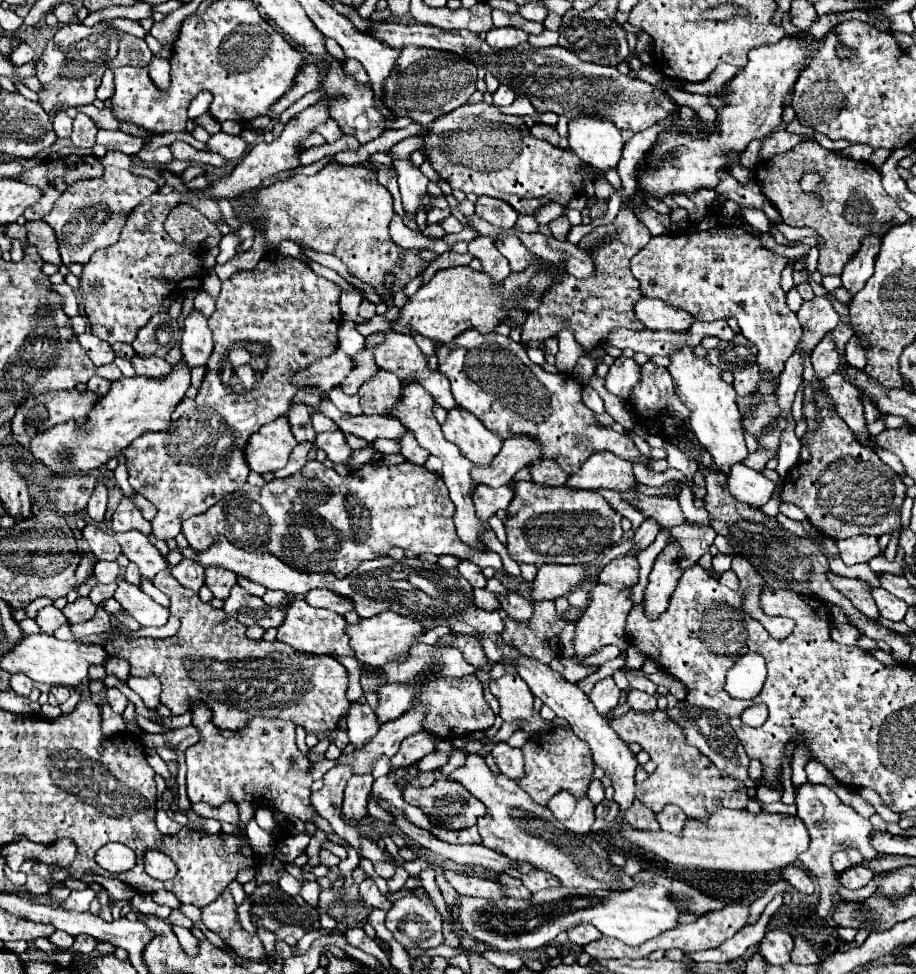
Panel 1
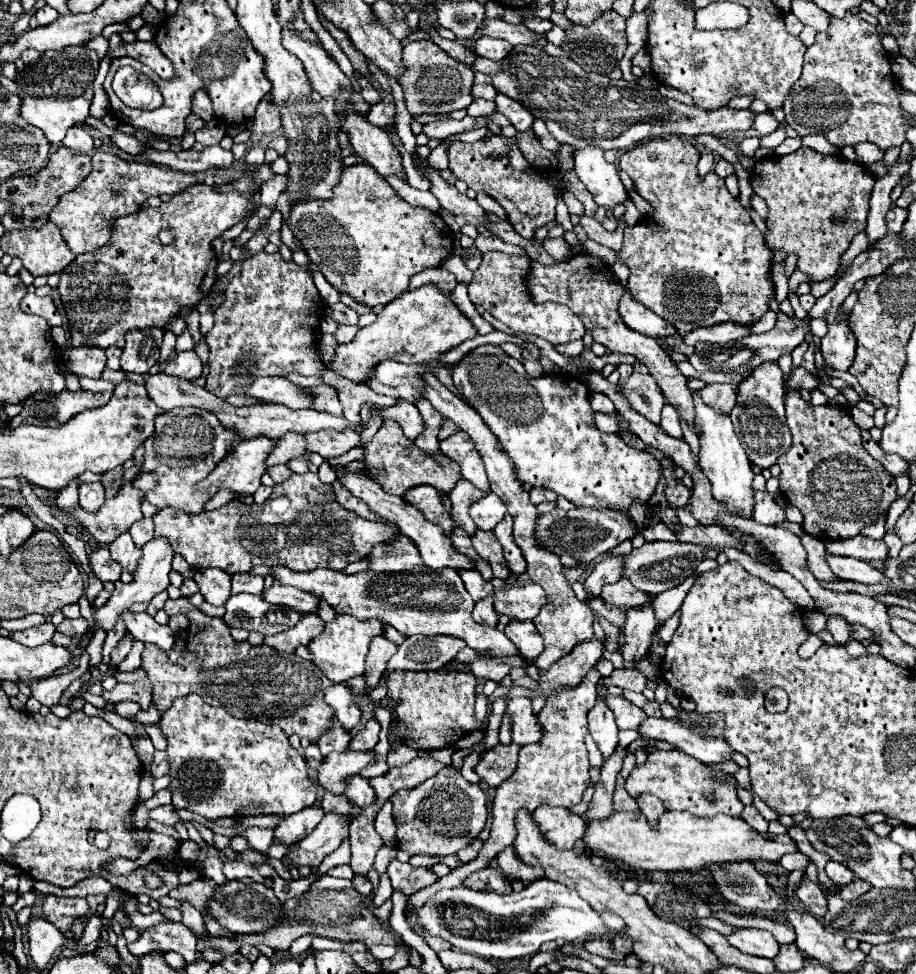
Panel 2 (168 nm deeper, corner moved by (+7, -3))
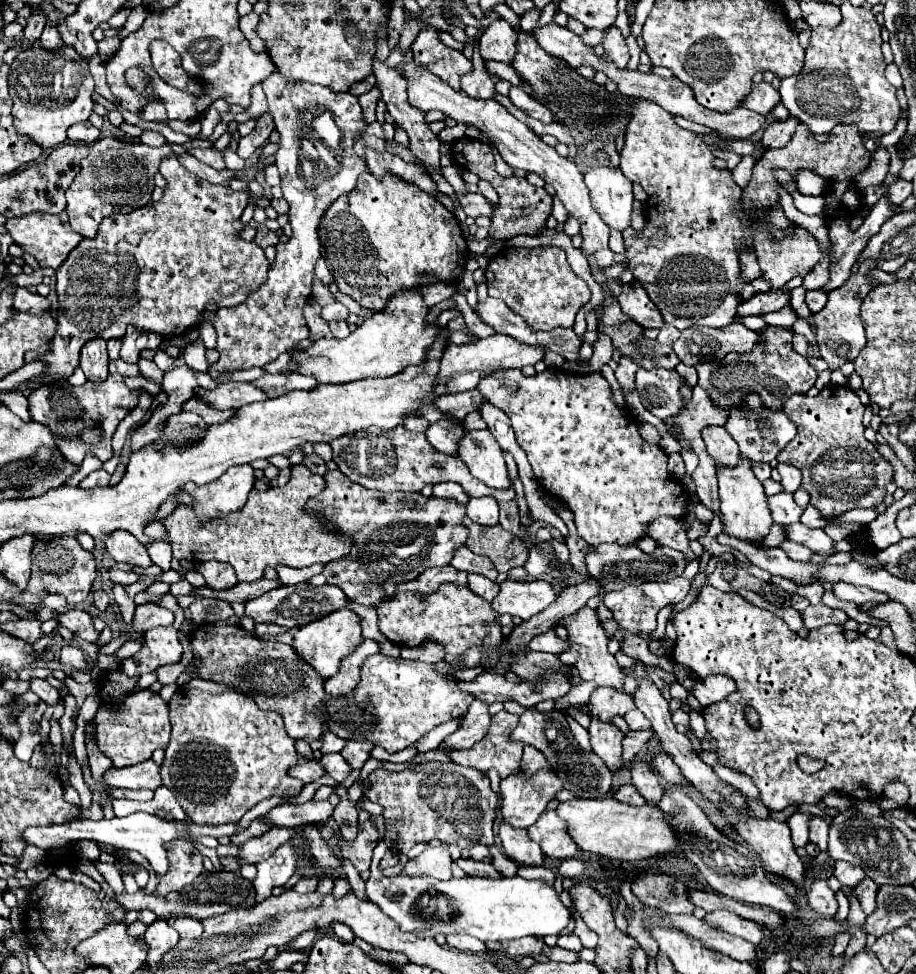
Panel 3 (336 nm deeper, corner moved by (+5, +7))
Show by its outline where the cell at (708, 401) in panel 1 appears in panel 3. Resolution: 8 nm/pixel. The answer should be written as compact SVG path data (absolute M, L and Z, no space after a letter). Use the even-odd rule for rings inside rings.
M739 458L739 464L735 468L717 464L719 472L719 498L721 498L721 514L723 514L723 532L729 536L737 536L741 540L761 542L761 538L769 532L771 526L771 514L765 502L765 492L761 482L751 470L751 462L747 458Z

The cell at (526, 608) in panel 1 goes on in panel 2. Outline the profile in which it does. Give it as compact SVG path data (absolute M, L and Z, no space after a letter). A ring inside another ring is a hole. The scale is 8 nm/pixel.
M511 622L507 628L505 628L505 634L507 638L515 644L517 652L527 660L527 662L533 662L545 648L545 642L541 638L541 634L537 632L535 624L533 622Z

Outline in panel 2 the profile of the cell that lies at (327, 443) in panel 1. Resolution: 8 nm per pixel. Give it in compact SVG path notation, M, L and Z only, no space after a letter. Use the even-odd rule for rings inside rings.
M353 472L353 474L347 474L343 478L343 484L347 484L347 488L351 488L351 492L355 492L355 496L359 496L369 508L375 508L375 512L379 512L385 520L393 522L399 526L399 530L403 530L419 548L421 552L421 558L423 562L431 568L431 570L439 570L439 568L453 568L457 572L461 570L475 570L475 560L457 552L451 544L451 538L449 534L443 532L443 528L439 528L437 524L431 524L423 518L423 514L419 512L419 508L415 508L413 504L409 504L405 498L401 496L391 496L387 492L381 492L381 488L373 482L373 480L367 480L367 476L363 476L361 472Z

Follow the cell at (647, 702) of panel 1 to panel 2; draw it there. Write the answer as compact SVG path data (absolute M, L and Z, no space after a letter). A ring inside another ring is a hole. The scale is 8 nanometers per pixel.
M605 696L605 704L611 708L611 712L615 714L615 722L619 726L619 730L637 730L639 724L647 718L645 712L641 708L637 708L635 704L631 704L629 700L625 700L623 696Z

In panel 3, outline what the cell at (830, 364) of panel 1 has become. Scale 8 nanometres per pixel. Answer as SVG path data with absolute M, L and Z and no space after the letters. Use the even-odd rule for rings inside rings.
M771 325L761 330L761 344L757 344L751 354L729 354L725 360L703 362L695 368L699 374L699 386L705 388L711 400L721 408L733 408L741 404L741 398L747 392L759 392L767 406L779 408L785 394L805 394L817 380L815 368L807 362L805 356L793 349L792 329Z

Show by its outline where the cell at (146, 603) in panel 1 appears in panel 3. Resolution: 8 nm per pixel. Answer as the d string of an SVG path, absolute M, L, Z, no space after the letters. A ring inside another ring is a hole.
M157 626L145 632L145 650L139 650L135 656L121 662L121 670L125 674L137 678L145 672L153 672L163 664L175 664L181 660L183 646L177 638L175 626Z

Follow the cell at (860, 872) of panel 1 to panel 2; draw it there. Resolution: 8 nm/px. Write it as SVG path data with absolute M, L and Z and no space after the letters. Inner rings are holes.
M855 878L851 884L847 884L847 888L841 888L841 898L851 902L851 900L857 900L859 896L863 896L871 886L859 878Z

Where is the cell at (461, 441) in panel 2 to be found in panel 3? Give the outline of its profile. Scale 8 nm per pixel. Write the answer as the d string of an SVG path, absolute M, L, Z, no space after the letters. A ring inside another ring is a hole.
M471 430L463 434L457 442L457 452L461 460L469 466L471 474L491 488L509 488L507 466L503 460L503 450L495 442L489 430Z

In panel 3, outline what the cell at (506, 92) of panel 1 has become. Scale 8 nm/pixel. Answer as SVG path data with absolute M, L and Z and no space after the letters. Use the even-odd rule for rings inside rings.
M511 86L511 90L509 90L509 100L511 100L517 108L521 108L523 112L527 112L531 118L537 118L537 120L541 120L541 122L545 122L545 124L553 122L551 112L549 112L541 102L537 102L537 100L531 98L527 92L523 92L519 86Z

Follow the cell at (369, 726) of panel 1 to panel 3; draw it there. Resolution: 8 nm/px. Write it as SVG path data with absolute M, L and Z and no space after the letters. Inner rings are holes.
M365 638L361 642L361 646L353 654L349 654L349 658L345 658L341 662L339 674L325 680L327 696L339 698L339 696L345 696L345 694L353 694L353 690L357 688L359 672L361 672L361 666L363 666L365 658L369 658L369 656L373 656L377 652L379 652L379 644L375 640Z

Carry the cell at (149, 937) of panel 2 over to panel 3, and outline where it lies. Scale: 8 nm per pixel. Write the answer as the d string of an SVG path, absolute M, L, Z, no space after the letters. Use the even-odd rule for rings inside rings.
M175 916L169 918L169 924L181 934L181 938L197 938L203 932L203 926L199 920L195 918L187 918L187 916Z

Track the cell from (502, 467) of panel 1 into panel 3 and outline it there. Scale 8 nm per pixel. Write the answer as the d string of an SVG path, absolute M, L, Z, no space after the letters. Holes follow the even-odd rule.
M327 470L323 478L327 482L325 490L317 498L311 498L305 508L323 512L331 522L335 522L345 534L351 536L351 552L341 560L325 564L323 574L329 584L339 586L347 598L355 600L357 604L377 608L381 604L377 586L381 586L385 594L393 594L397 582L417 578L425 568L449 564L453 550L465 544L469 532L463 524L465 506L453 502L451 498L425 497L419 492L389 494L367 490L361 484L351 482L339 470ZM381 564L385 566L381 568ZM387 566L389 570L385 570Z

